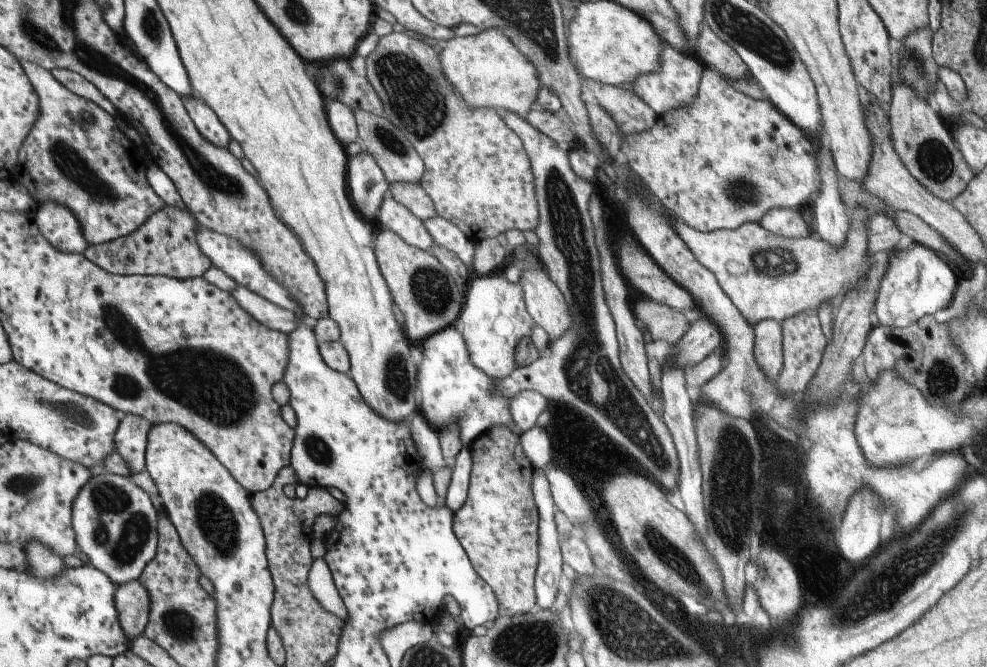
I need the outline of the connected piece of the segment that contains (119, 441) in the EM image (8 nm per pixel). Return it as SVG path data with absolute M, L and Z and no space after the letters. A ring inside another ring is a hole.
M127 413L116 432L116 450L128 462L132 474L146 468L146 452L152 422L144 416Z

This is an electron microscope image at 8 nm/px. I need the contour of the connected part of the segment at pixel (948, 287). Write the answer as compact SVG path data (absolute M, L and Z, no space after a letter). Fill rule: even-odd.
M913 242L909 248L894 246L889 252L887 268L878 282L874 298L873 312L879 325L904 327L925 315L932 316L941 308L948 308L955 300L958 281L951 268L930 248Z

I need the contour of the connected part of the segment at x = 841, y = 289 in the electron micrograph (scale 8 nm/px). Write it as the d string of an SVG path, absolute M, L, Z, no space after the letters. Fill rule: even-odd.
M855 207L852 210L852 215L848 219L848 227L846 230L846 235L844 241L842 242L841 248L833 248L824 242L822 238L816 232L811 232L808 237L799 238L785 238L779 235L774 235L772 232L765 230L759 223L743 223L736 229L717 229L708 233L702 233L701 231L696 231L694 228L687 226L681 219L673 217L670 222L672 223L672 229L674 233L688 246L688 249L693 253L693 256L707 269L711 274L714 274L719 288L725 293L725 296L739 309L739 312L746 318L749 326L752 328L754 324L757 324L760 320L771 319L777 322L783 322L786 318L798 315L799 313L804 313L805 311L815 311L818 312L820 305L826 301L827 303L835 303L840 300L835 300L835 298L842 293L843 296L849 291L856 288L859 281L862 281L867 274L867 271L872 267L873 261L876 258L869 258L866 255L868 250L868 234L866 231L866 220L871 216L865 209L861 207Z

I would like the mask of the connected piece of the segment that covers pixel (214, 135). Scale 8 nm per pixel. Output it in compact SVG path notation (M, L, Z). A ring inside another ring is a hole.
M185 97L185 108L206 139L220 147L229 146L232 136L217 113L199 97Z

